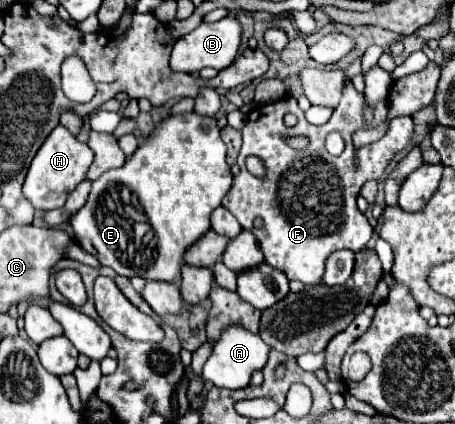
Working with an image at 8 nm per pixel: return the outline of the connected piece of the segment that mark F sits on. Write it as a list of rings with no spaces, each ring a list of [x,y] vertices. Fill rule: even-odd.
[[[348,82],[340,106],[322,126],[310,124],[296,100],[292,96],[286,96],[282,100],[270,102],[268,106],[254,106],[242,128],[244,144],[238,156],[240,174],[234,176],[234,184],[224,196],[222,206],[236,216],[244,230],[252,230],[252,234],[260,242],[266,262],[272,268],[284,272],[290,280],[300,280],[306,286],[316,286],[322,282],[324,264],[332,252],[342,248],[354,248],[354,252],[360,252],[366,248],[372,226],[358,210],[356,196],[366,180],[378,180],[384,174],[394,154],[406,148],[414,134],[414,122],[410,116],[388,120],[388,104],[386,100],[380,102],[374,108],[374,120],[370,126],[386,122],[388,130],[378,142],[362,146],[358,154],[358,168],[354,168],[356,152],[352,146],[352,134],[360,128],[366,128],[366,124],[362,122],[362,106],[364,96],[354,90],[352,82]],[[288,112],[298,116],[298,124],[292,128],[284,124],[284,114]],[[334,130],[340,132],[342,138],[346,138],[346,148],[340,156],[330,156],[324,148],[326,136]],[[282,134],[306,134],[310,138],[308,152],[296,152],[294,148],[286,146]],[[248,156],[258,156],[264,160],[268,170],[264,178],[256,178],[246,170]],[[256,214],[260,214],[264,220],[262,228],[252,226],[252,218]]]

